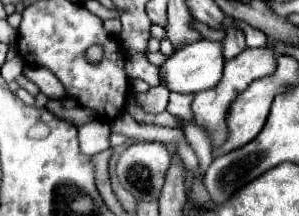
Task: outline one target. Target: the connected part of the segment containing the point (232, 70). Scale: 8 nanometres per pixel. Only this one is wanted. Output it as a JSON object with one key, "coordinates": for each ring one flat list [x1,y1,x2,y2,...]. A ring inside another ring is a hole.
{"coordinates":[[265,46,265,48,245,48,241,54,237,54,235,58,227,60,225,62,225,70,223,70,223,78,217,86,209,88,209,90,201,90,195,94,195,100,193,100,193,120,203,124,209,132,209,138,211,138,211,146,213,148,219,148,227,136,227,128,225,128,225,114,229,110,229,104,233,102,233,98,237,94,241,94,251,82,259,80,259,78,265,78,269,74,273,74,273,70,277,68,277,54,273,48]]}

